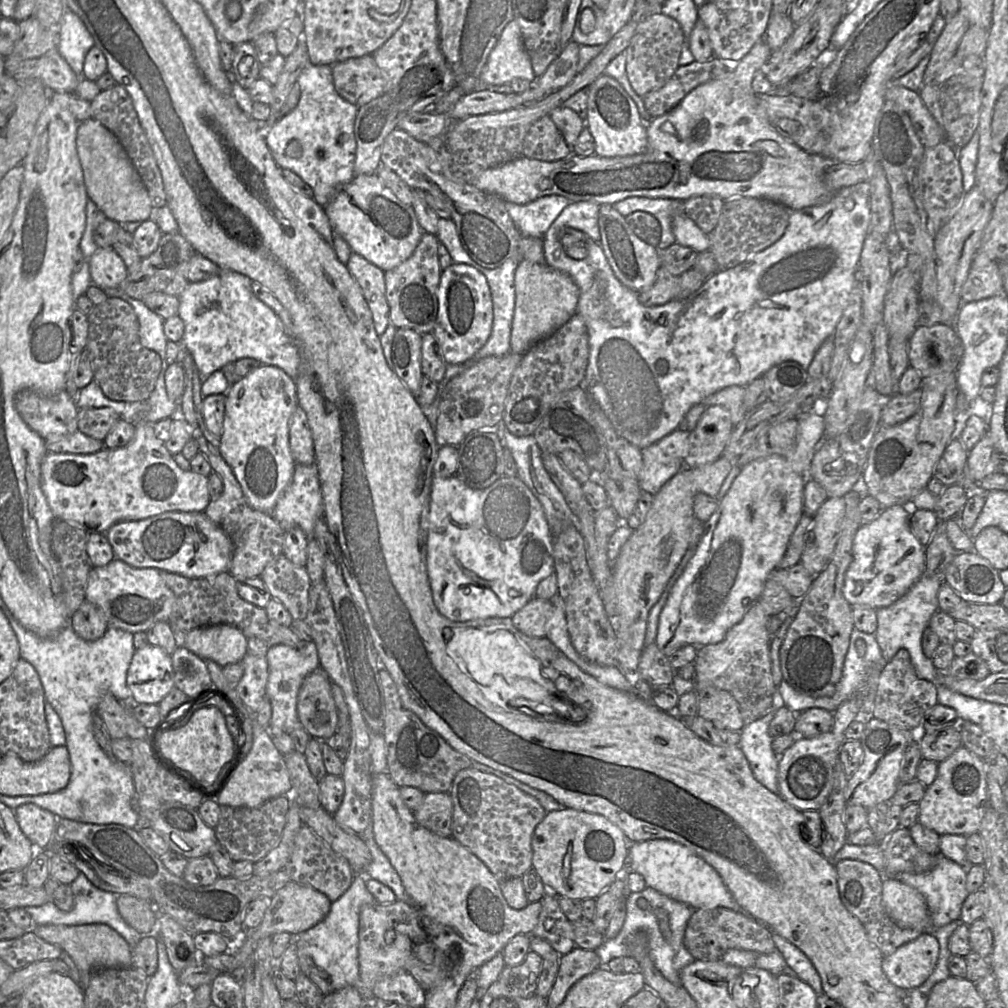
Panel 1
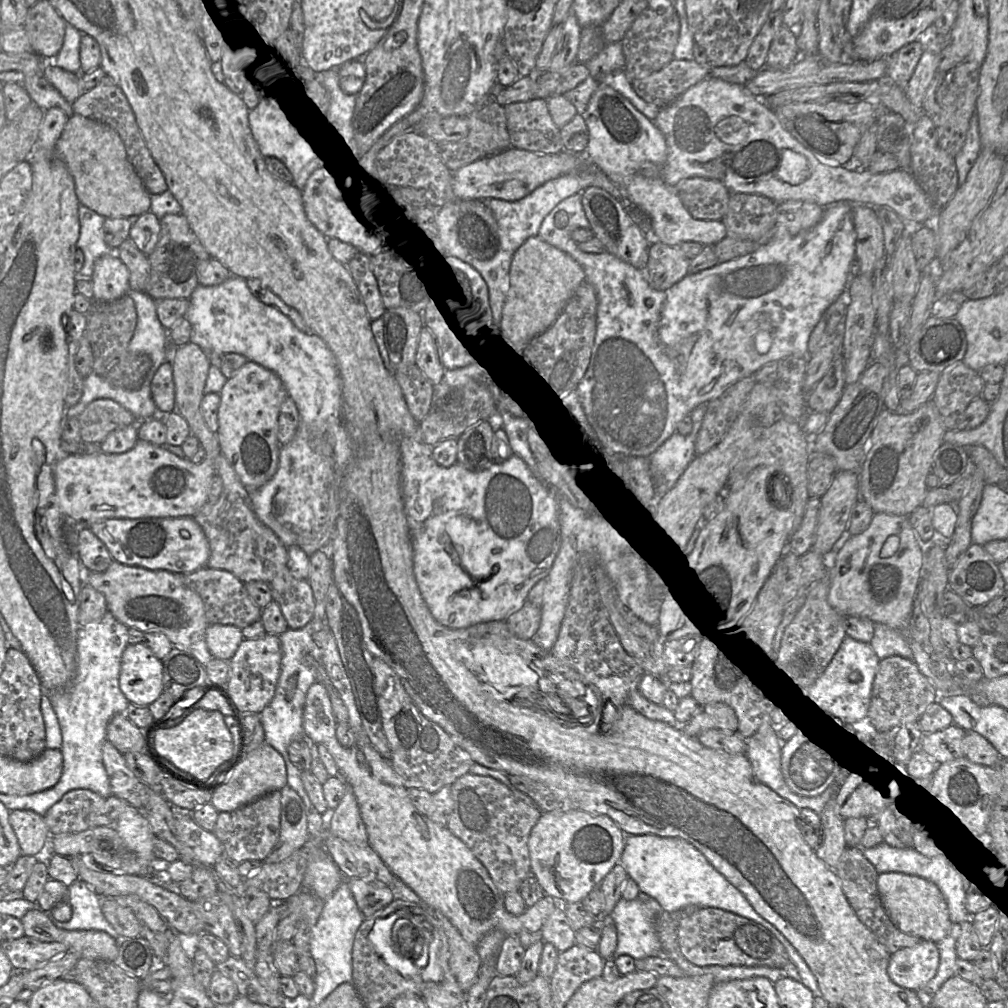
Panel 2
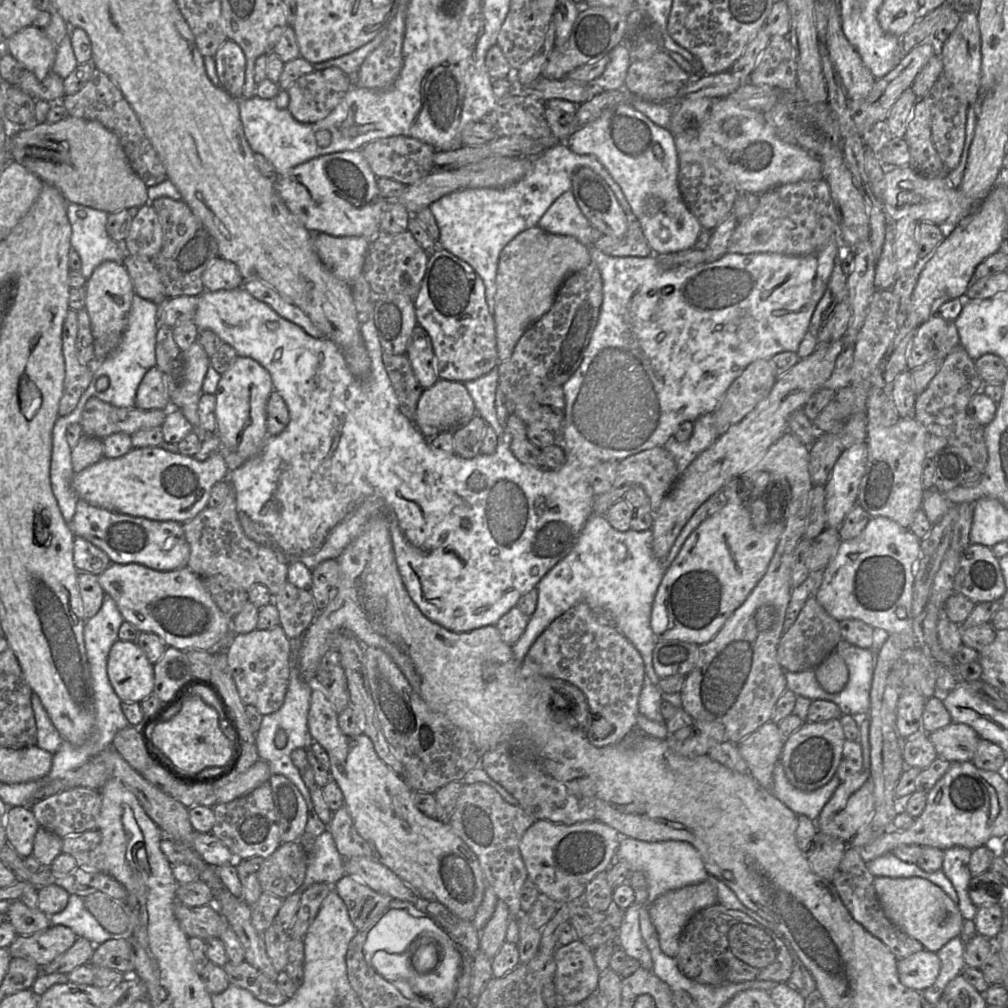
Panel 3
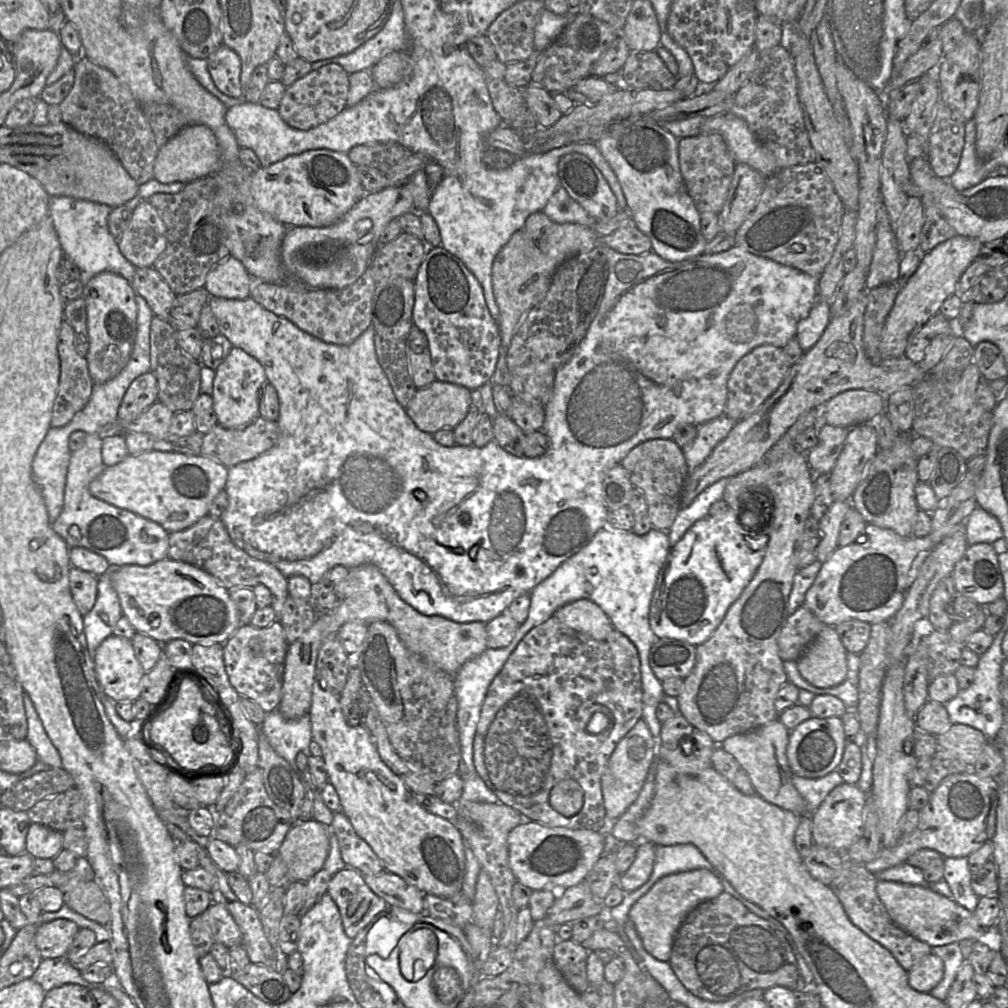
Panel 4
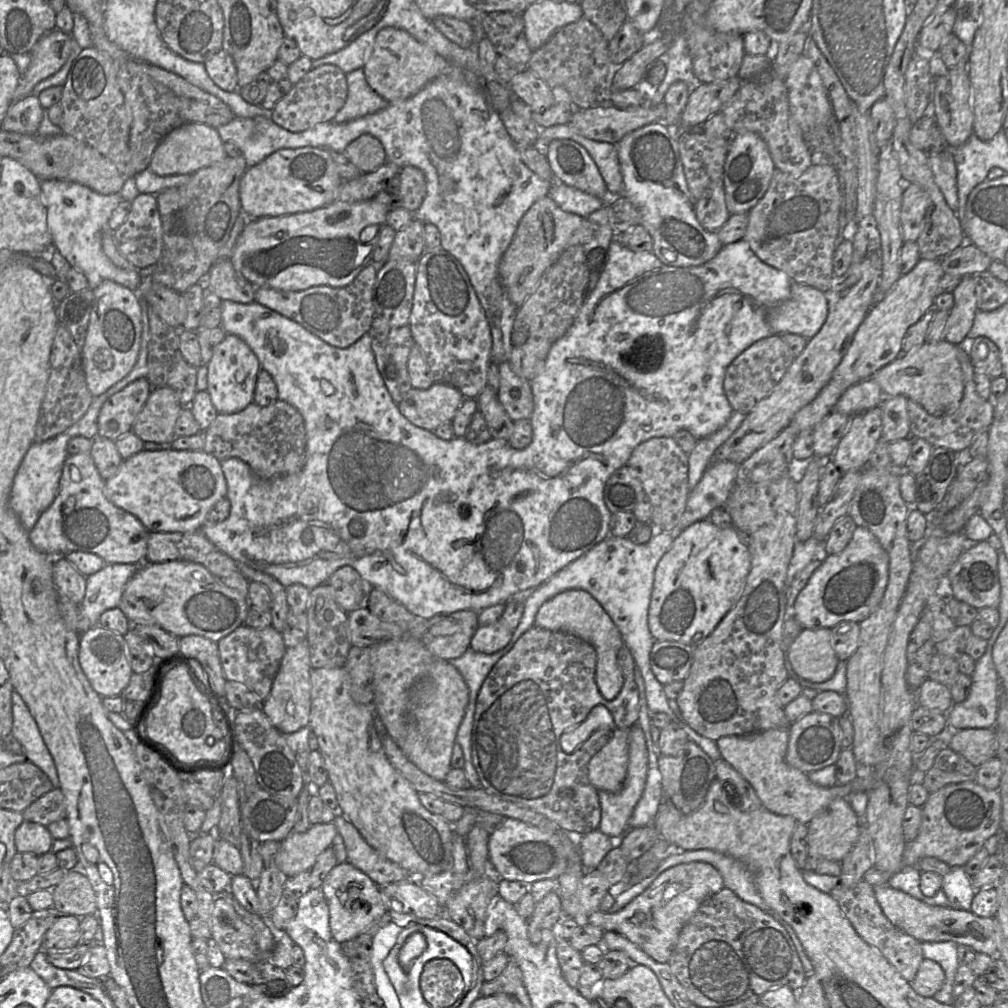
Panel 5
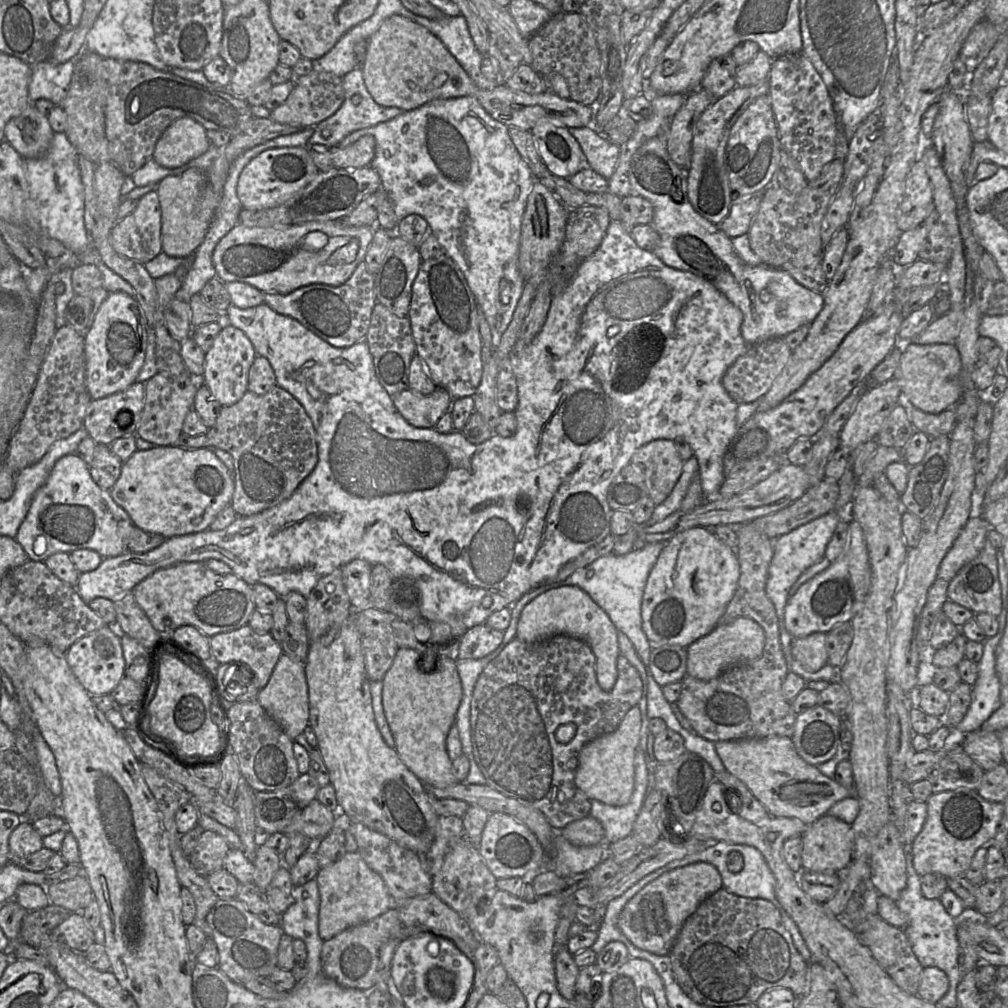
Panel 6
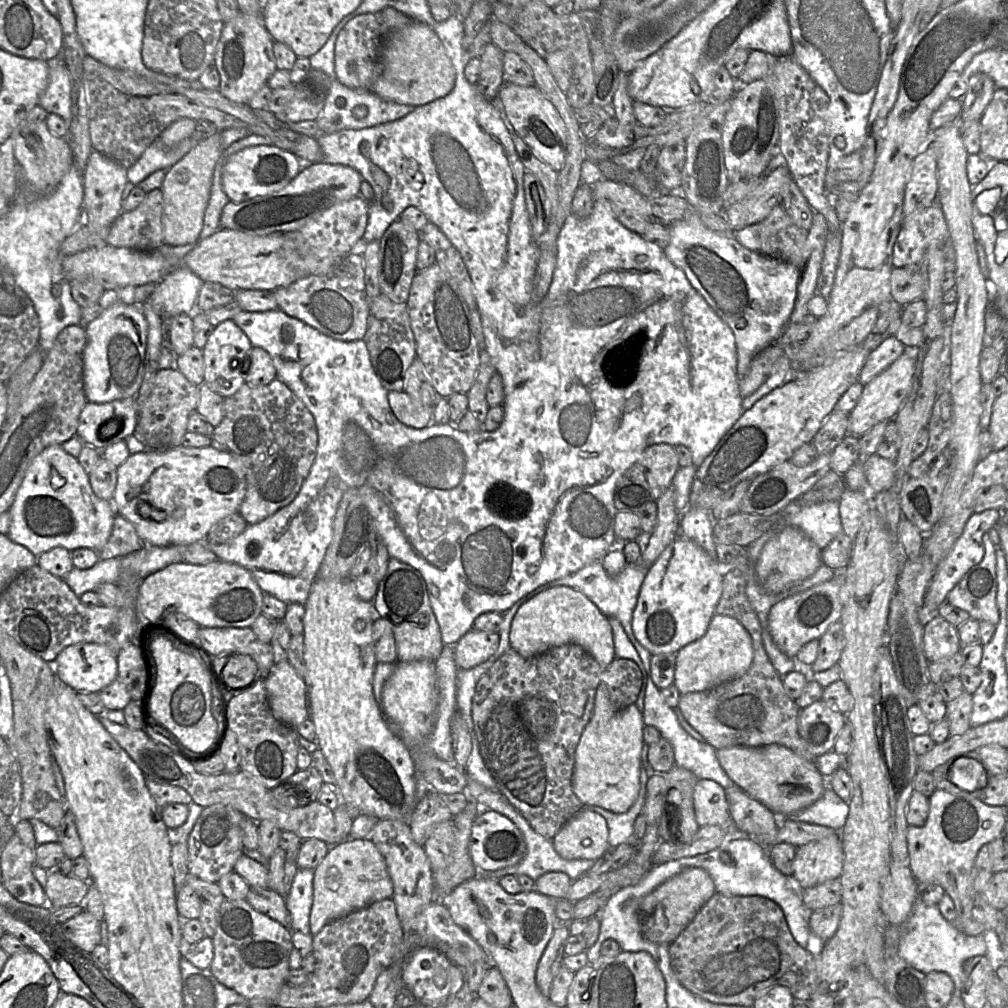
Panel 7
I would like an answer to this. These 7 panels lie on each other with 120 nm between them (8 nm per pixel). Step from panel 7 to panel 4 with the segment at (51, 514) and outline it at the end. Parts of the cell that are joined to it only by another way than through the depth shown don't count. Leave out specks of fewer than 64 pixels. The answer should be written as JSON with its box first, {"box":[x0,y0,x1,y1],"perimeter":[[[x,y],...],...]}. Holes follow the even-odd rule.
{"box":[51,434,169,567],"perimeter":[[[87,434],[83,445],[71,453],[64,490],[63,509],[51,524],[68,546],[83,547],[102,555],[111,567],[148,566],[168,558],[169,532],[161,525],[129,510],[113,506],[94,497],[89,484],[104,470],[102,440],[104,434]]]}

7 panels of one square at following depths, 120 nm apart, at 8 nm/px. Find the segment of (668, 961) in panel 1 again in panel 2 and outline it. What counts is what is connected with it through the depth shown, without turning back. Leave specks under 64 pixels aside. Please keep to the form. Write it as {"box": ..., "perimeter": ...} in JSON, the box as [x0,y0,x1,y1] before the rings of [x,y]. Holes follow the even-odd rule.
{"box":[608,896,665,961],"perimeter":[[[645,896],[645,898],[634,900],[622,898],[608,918],[608,921],[615,925],[618,934],[618,944],[614,957],[629,955],[635,961],[647,957],[664,957],[662,945],[657,934],[657,923],[663,912],[665,911],[660,904],[652,897]]]}

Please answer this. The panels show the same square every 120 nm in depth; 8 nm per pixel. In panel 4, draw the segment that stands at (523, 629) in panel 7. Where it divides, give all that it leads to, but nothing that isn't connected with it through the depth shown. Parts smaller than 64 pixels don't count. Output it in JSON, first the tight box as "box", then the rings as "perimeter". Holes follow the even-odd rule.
{"box":[554,599,614,641],"perimeter":[[[580,599],[558,609],[554,616],[567,627],[601,641],[614,629],[607,615],[594,602]]]}

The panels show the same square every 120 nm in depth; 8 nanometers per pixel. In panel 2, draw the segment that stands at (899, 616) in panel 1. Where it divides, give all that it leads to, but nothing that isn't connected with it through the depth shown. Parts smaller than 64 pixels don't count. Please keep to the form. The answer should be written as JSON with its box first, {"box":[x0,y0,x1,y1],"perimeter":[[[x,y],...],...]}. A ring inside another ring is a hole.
{"box":[869,623,913,660],"perimeter":[[[874,623],[874,628],[875,632],[869,644],[880,660],[894,655],[913,660],[906,634],[881,623]]]}

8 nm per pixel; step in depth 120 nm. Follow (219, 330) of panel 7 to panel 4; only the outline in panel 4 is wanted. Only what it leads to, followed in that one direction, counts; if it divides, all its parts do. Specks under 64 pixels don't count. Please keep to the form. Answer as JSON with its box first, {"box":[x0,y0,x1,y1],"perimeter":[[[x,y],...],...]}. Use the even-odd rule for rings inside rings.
{"box":[213,347,267,429],"perimeter":[[[232,347],[225,360],[215,370],[213,381],[213,408],[218,424],[228,429],[238,429],[259,417],[259,397],[267,383],[263,366],[257,359],[238,347]]]}

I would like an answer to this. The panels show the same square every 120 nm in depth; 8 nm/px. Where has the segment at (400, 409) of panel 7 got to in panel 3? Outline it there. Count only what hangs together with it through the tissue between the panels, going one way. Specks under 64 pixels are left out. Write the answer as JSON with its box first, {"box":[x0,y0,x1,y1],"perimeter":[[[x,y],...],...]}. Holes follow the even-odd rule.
{"box":[414,379,476,437],"perimeter":[[[439,379],[424,389],[414,425],[426,437],[465,425],[476,414],[474,401],[462,382]]]}

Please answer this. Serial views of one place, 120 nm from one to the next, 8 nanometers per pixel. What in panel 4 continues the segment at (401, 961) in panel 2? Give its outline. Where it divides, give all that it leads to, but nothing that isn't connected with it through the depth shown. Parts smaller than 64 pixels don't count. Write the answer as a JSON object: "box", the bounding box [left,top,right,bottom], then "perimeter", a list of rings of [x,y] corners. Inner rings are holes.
{"box":[366,915,413,959],"perimeter":[[[390,915],[380,918],[367,934],[366,957],[377,954],[383,959],[388,958],[399,939],[413,925],[398,921]]]}

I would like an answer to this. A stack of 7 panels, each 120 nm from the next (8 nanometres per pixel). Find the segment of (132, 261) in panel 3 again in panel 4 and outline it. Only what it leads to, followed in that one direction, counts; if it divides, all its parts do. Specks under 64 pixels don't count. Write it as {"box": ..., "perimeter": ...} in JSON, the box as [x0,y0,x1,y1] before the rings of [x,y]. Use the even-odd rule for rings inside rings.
{"box":[132,267,176,319],"perimeter":[[[154,267],[136,268],[132,285],[141,295],[155,316],[168,319],[176,294]]]}

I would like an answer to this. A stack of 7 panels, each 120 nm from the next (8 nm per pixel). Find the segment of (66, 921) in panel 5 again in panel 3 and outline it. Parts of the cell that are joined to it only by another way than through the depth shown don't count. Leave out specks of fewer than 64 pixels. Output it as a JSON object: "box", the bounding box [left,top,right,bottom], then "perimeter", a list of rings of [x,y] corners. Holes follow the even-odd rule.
{"box":[7,925,77,967],"perimeter":[[[51,925],[31,935],[18,935],[7,949],[11,958],[33,960],[44,967],[67,951],[77,938],[69,927]]]}

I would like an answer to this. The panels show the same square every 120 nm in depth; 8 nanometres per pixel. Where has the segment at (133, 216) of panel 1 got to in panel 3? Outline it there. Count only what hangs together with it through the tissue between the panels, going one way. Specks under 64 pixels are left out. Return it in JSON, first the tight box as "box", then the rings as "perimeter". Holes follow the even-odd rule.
{"box":[8,116,149,214],"perimeter":[[[67,116],[56,123],[36,123],[11,131],[8,151],[12,161],[56,187],[69,203],[109,214],[149,202],[148,187],[131,167],[115,133],[98,121]]]}

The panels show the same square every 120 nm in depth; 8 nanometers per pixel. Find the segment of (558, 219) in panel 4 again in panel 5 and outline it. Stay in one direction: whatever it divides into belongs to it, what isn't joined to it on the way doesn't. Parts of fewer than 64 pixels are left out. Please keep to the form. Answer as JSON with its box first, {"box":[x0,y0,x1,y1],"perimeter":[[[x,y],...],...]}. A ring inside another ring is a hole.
{"box":[548,182,603,218],"perimeter":[[[554,182],[548,196],[564,211],[583,218],[603,206],[603,201],[561,182]]]}

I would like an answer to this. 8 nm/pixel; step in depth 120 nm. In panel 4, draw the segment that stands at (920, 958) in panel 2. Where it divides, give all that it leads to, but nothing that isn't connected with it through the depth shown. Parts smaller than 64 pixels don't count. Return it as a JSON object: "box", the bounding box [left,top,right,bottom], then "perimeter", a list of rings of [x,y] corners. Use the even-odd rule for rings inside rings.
{"box":[908,953,943,993],"perimeter":[[[930,953],[908,971],[908,983],[916,991],[930,993],[940,983],[943,976],[942,959]]]}

